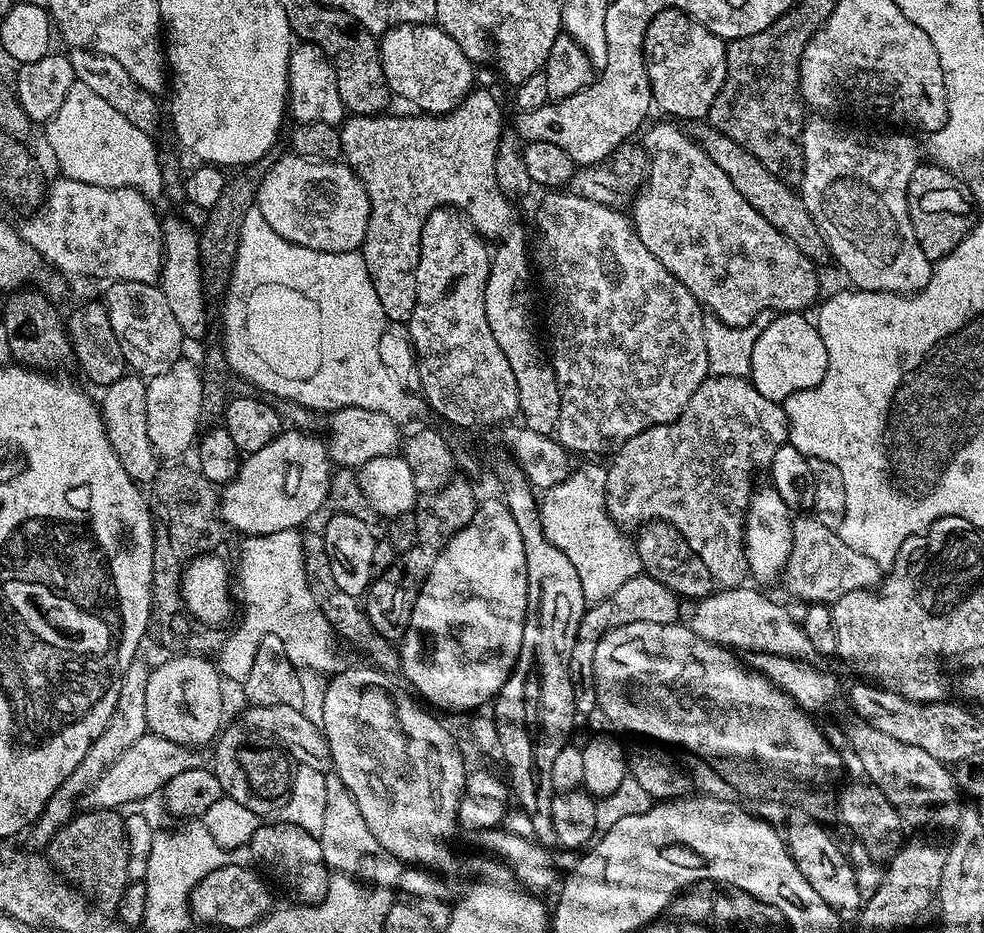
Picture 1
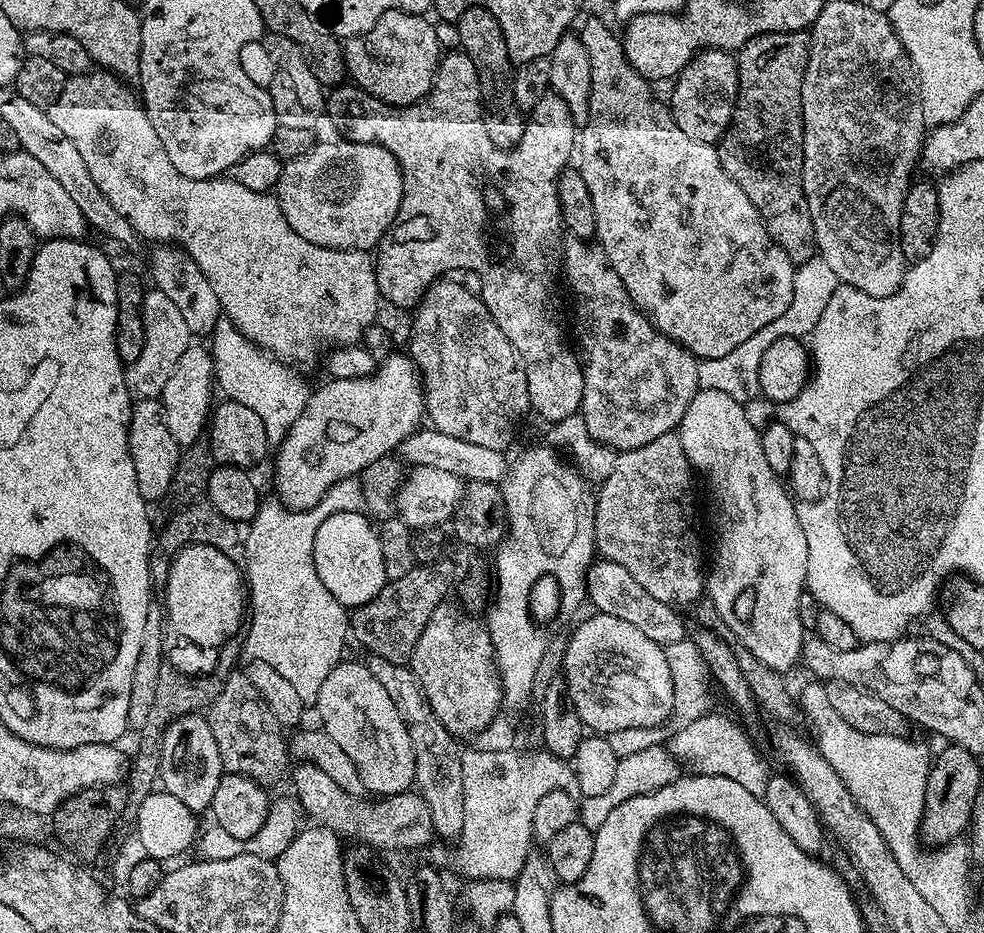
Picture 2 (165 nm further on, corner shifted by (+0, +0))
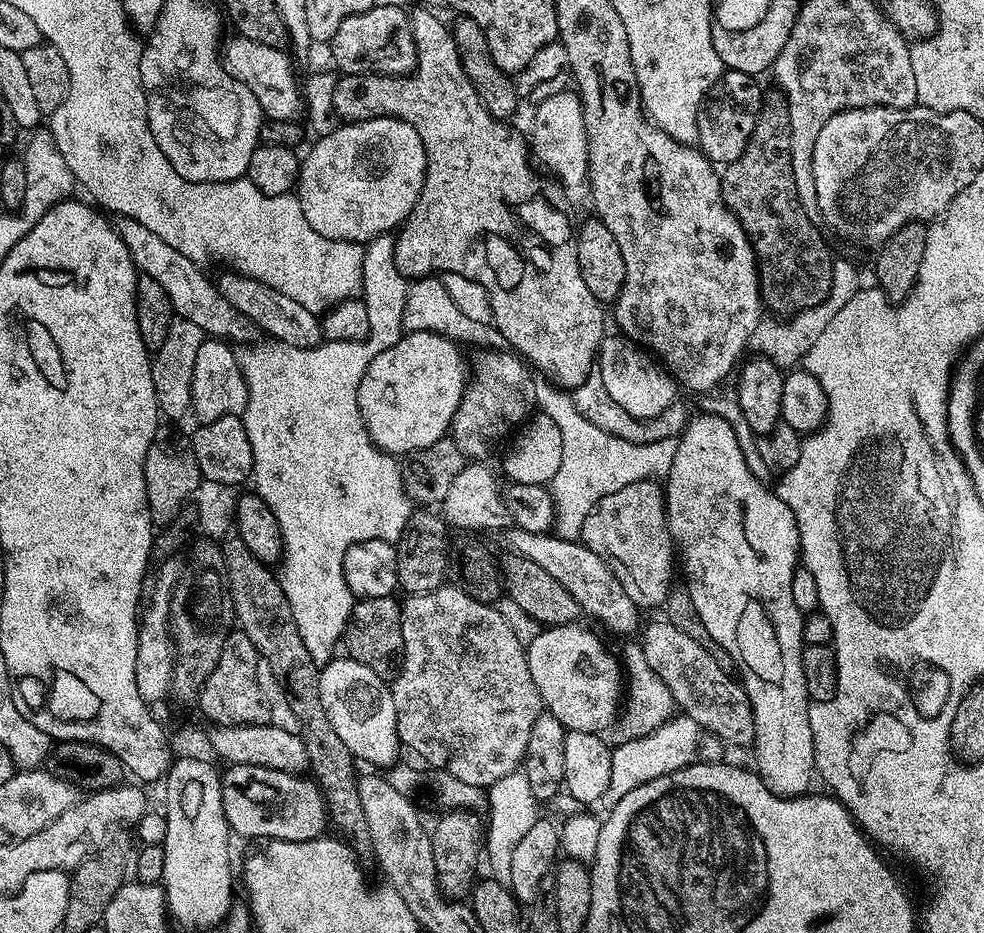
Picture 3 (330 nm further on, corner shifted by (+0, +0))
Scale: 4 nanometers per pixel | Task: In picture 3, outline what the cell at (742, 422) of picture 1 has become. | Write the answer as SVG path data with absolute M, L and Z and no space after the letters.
M655 479L630 482L630 486L622 486L615 494L606 494L586 518L580 540L612 565L618 582L624 584L626 594L630 594L637 608L659 609L663 605L668 589L674 584L674 545L668 529L664 489Z

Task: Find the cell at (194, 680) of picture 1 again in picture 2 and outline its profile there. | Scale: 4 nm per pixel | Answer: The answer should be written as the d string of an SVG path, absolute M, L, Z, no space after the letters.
M189 714L175 717L164 731L159 751L158 780L163 791L178 798L195 814L207 813L212 807L218 782L225 774L224 763L218 754L218 742L214 742L214 730L210 730L207 715Z

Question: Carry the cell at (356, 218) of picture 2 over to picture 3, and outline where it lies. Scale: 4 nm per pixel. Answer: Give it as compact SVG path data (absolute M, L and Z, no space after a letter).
M393 116L344 122L332 134L315 141L308 157L299 161L299 181L294 188L306 222L322 238L365 245L375 236L399 229L414 210L426 178L426 150L418 130Z

